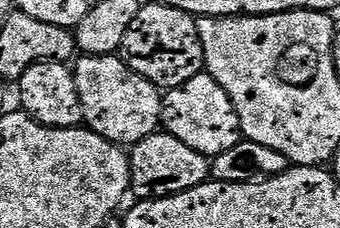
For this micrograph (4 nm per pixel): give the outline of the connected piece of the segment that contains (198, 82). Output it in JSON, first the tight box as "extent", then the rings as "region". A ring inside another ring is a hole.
{"extent":[161,74,243,158],"region":[[[198,74],[178,88],[170,88],[164,93],[161,124],[164,131],[179,138],[179,142],[187,142],[191,150],[210,158],[223,154],[223,150],[231,150],[231,146],[235,146],[243,138],[233,103],[215,82],[215,78],[208,74]]]}

